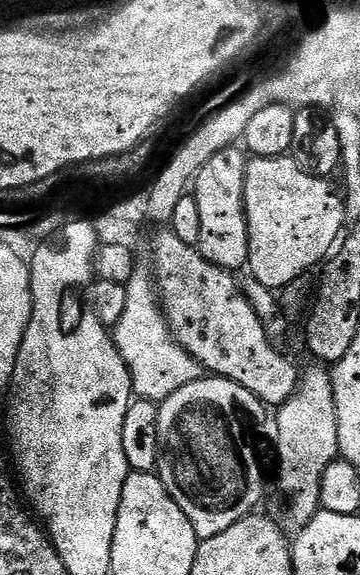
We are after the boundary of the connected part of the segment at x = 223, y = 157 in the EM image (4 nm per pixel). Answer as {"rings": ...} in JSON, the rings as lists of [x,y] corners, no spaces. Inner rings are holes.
{"rings":[[[235,146],[212,154],[208,162],[194,178],[192,195],[196,198],[196,207],[200,210],[200,242],[198,253],[212,266],[220,266],[235,274],[241,273],[249,265],[248,258],[248,222],[244,206],[244,178],[248,156],[241,147]]]}

